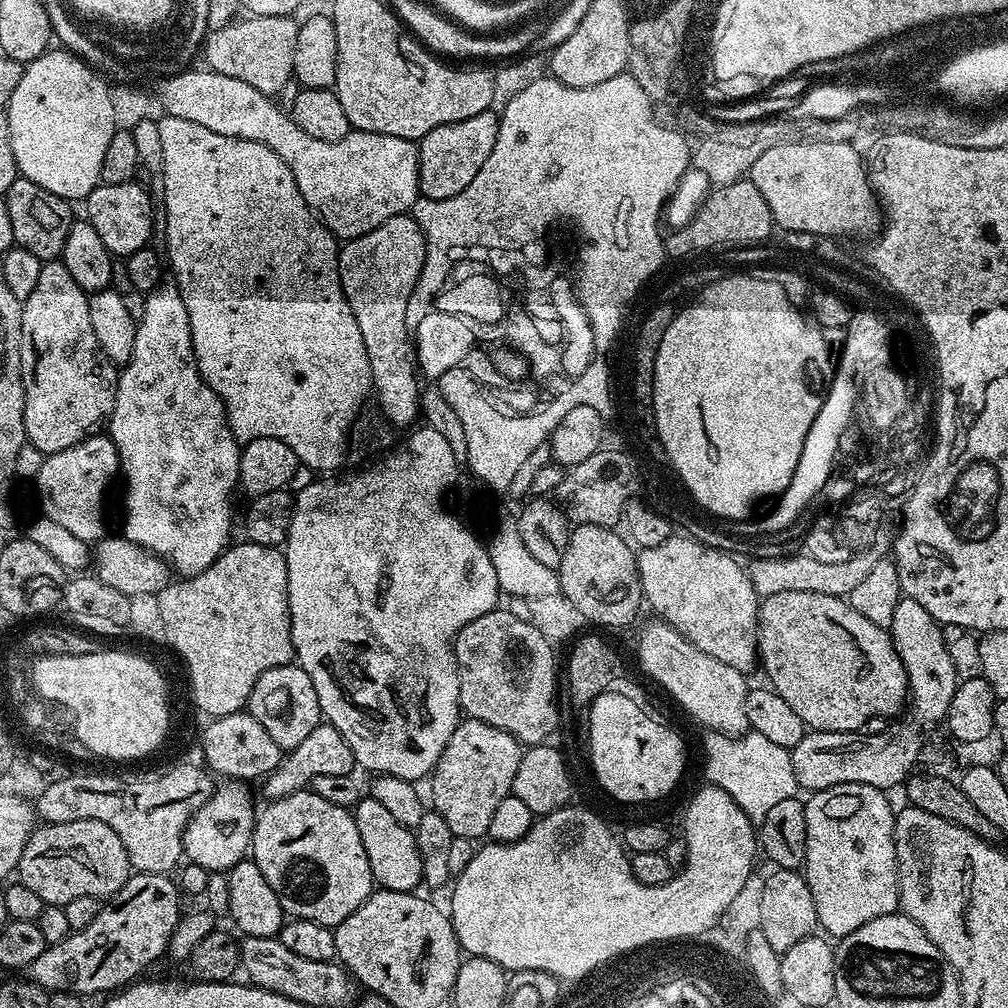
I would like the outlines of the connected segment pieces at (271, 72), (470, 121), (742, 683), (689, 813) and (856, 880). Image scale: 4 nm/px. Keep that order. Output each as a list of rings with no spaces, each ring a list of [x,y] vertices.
[[[251,14],[232,20],[221,29],[208,32],[203,39],[202,58],[209,69],[218,74],[226,74],[226,78],[239,78],[241,82],[247,82],[254,86],[262,94],[272,98],[286,85],[286,80],[293,77],[294,66],[294,42],[296,41],[297,21],[292,16],[254,16]]]
[[[489,110],[474,114],[474,118],[462,118],[462,122],[446,122],[446,126],[434,126],[430,134],[418,141],[420,196],[441,200],[462,194],[462,190],[474,182],[474,174],[482,170],[482,162],[490,158],[490,150],[494,150],[494,142],[498,142],[499,125],[499,115]]]
[[[654,620],[643,630],[638,640],[638,658],[643,670],[705,729],[728,735],[744,735],[749,731],[745,695],[750,686],[745,673],[698,650],[661,620]]]
[[[711,786],[703,787],[693,794],[692,801],[689,802],[688,809],[684,812],[682,839],[688,843],[688,856],[678,874],[673,875],[672,880],[662,886],[646,886],[642,882],[638,882],[638,878],[634,878],[629,853],[618,839],[617,833],[615,836],[611,826],[598,813],[591,812],[588,808],[565,806],[553,812],[543,813],[539,818],[533,819],[532,829],[526,835],[512,841],[511,844],[488,842],[485,848],[477,847],[473,851],[470,862],[466,862],[466,870],[459,872],[451,885],[453,888],[450,919],[461,949],[468,956],[481,956],[490,958],[490,962],[498,962],[498,966],[502,966],[504,971],[509,974],[545,972],[556,977],[560,982],[566,982],[566,980],[580,979],[583,981],[585,978],[591,977],[597,968],[603,968],[616,957],[622,956],[626,952],[634,952],[649,944],[683,941],[685,938],[697,937],[701,933],[701,929],[706,928],[707,924],[715,919],[718,912],[736,904],[735,900],[739,898],[740,891],[747,886],[748,879],[752,876],[752,863],[755,862],[756,856],[758,860],[758,832],[754,827],[754,821],[741,810],[738,802],[734,802],[734,798],[730,798],[730,794],[726,794],[726,790]]]
[[[865,784],[830,786],[804,800],[806,814],[806,858],[802,875],[810,886],[817,925],[829,937],[854,934],[858,926],[874,918],[893,915],[900,908],[900,874],[896,870],[896,817],[881,789]]]

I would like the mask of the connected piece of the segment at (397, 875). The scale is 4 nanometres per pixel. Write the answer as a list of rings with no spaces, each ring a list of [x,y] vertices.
[[[370,794],[356,803],[354,815],[362,846],[366,846],[366,862],[370,862],[373,881],[386,892],[416,892],[424,884],[424,878],[415,831],[402,826]]]

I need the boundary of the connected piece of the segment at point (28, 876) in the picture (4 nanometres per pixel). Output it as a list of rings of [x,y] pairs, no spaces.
[[[79,820],[61,824],[41,823],[30,834],[18,869],[19,883],[30,886],[45,904],[65,905],[74,898],[114,895],[133,875],[134,869],[122,846],[122,838],[114,834],[106,822]]]

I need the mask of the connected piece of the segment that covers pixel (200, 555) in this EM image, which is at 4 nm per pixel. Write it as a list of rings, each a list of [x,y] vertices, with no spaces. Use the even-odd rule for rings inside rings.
[[[162,282],[153,292],[144,296],[145,310],[142,318],[136,321],[133,353],[128,363],[119,369],[116,381],[116,401],[112,415],[106,421],[107,435],[111,436],[118,450],[120,459],[119,475],[124,476],[124,528],[122,534],[147,552],[161,556],[173,573],[181,577],[196,576],[202,570],[210,567],[215,560],[229,547],[228,534],[232,530],[232,491],[237,491],[240,482],[240,450],[241,445],[232,436],[228,425],[228,415],[224,413],[224,403],[210,390],[210,386],[200,377],[192,350],[192,335],[190,334],[190,316],[186,314],[186,302],[182,302],[182,294],[174,282]]]

